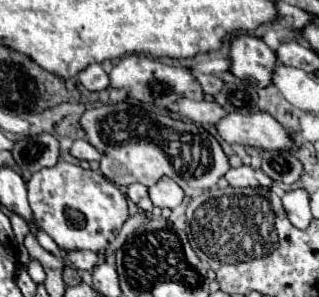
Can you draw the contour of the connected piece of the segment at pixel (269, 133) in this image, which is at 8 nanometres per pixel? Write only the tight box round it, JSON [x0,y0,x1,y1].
[215,114,293,150]

